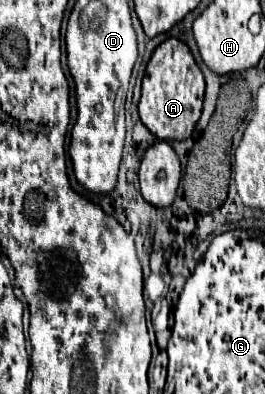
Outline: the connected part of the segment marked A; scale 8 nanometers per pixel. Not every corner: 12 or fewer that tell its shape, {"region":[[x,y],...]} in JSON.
{"region":[[175,37],[153,51],[139,117],[157,139],[189,139],[205,79]]}

